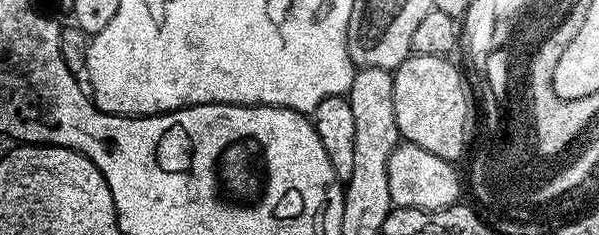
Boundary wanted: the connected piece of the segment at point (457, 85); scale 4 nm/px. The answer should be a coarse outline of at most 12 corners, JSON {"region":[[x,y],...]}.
{"region":[[447,57],[393,73],[403,141],[452,163],[467,149],[467,85]]}

